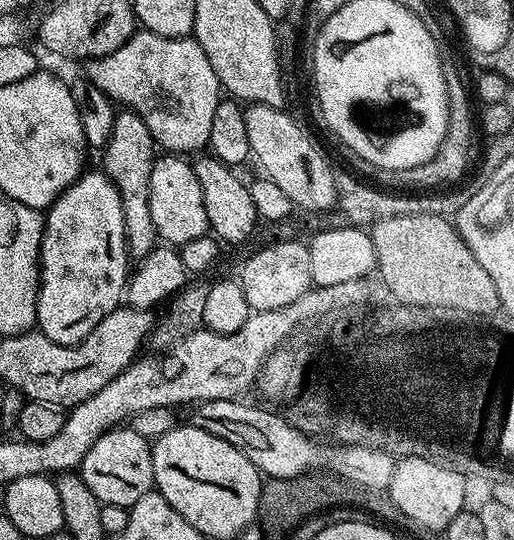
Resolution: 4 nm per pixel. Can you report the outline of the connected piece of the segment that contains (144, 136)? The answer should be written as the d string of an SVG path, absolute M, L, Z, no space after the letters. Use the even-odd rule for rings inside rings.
M117 110L110 137L102 148L102 154L102 170L118 189L118 197L122 201L128 254L133 260L142 260L158 245L154 217L150 217L150 169L156 160L158 148L152 141L150 129L146 129L146 121L142 121L142 117L138 117L138 113L133 111Z

